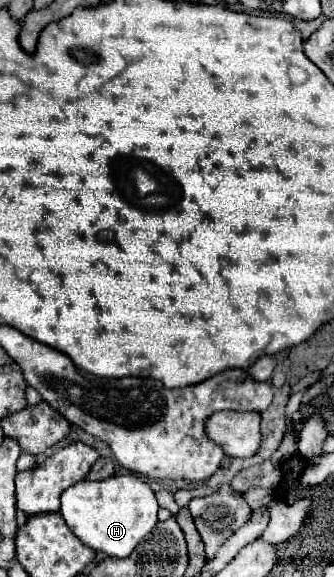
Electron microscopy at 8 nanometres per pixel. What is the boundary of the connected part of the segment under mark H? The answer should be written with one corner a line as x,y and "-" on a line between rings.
132,474
110,476
102,482
78,482
66,492
62,492
60,500
60,514
66,520
68,528
82,540
82,544
94,548
96,552
104,552
106,556
130,556
136,544
158,522
158,502
152,488

